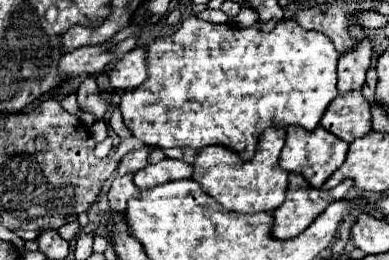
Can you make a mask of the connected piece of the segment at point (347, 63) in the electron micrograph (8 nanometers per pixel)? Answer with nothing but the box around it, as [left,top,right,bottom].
[337,26,371,94]

